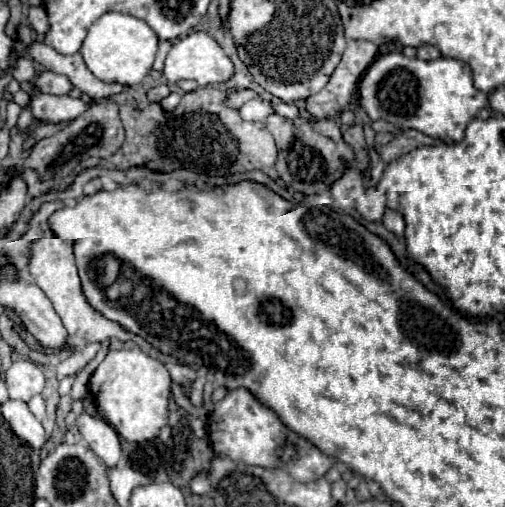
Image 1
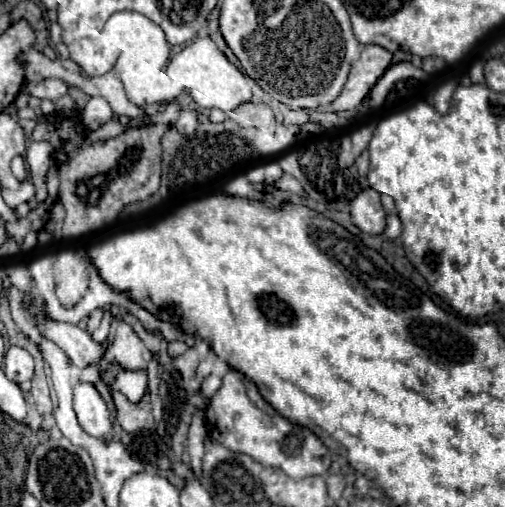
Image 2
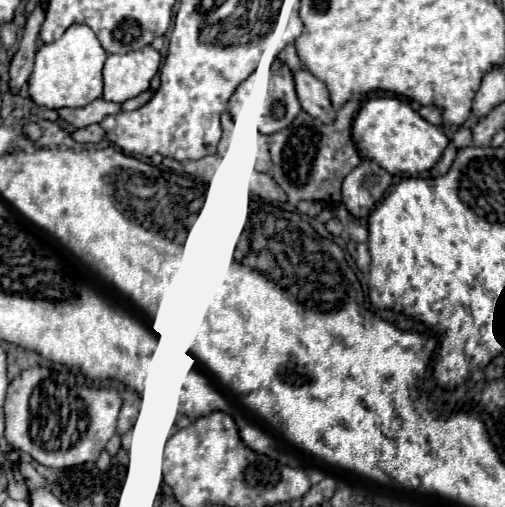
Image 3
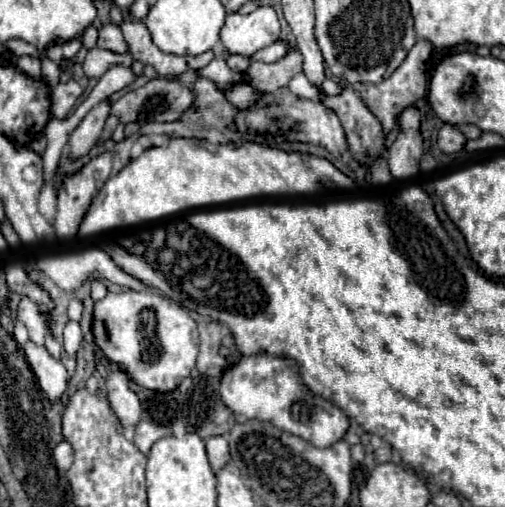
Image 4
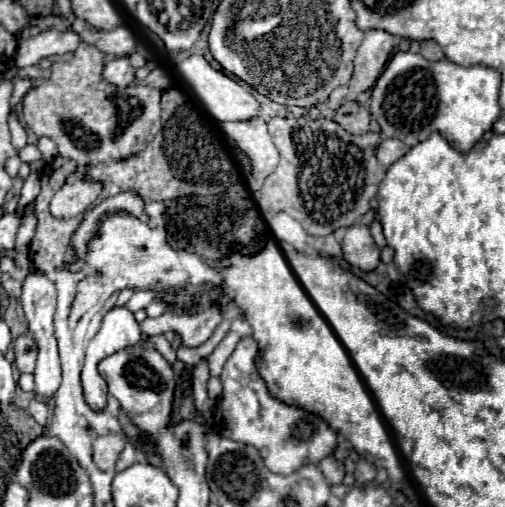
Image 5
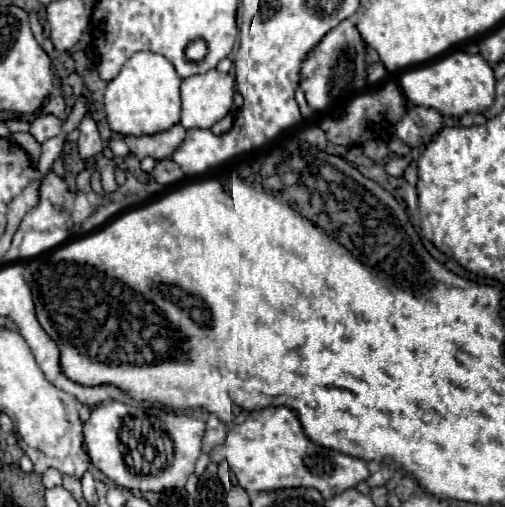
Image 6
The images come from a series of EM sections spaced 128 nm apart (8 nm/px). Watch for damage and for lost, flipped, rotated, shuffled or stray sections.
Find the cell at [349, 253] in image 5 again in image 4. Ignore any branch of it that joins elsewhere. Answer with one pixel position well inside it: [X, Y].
[404, 156]

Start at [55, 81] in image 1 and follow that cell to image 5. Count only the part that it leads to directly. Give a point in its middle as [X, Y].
[119, 72]

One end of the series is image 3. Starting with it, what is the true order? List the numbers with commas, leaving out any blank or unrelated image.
3, 6, 4, 1, 2, 5

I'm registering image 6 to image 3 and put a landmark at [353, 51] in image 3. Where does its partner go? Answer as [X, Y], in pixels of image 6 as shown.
[408, 31]

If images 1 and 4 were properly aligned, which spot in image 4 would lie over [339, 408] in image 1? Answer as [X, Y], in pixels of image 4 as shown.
[359, 362]

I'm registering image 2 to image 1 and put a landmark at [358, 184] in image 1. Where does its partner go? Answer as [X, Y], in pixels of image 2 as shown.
[349, 162]

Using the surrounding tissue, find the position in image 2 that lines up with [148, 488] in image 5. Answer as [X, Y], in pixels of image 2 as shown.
[150, 489]

